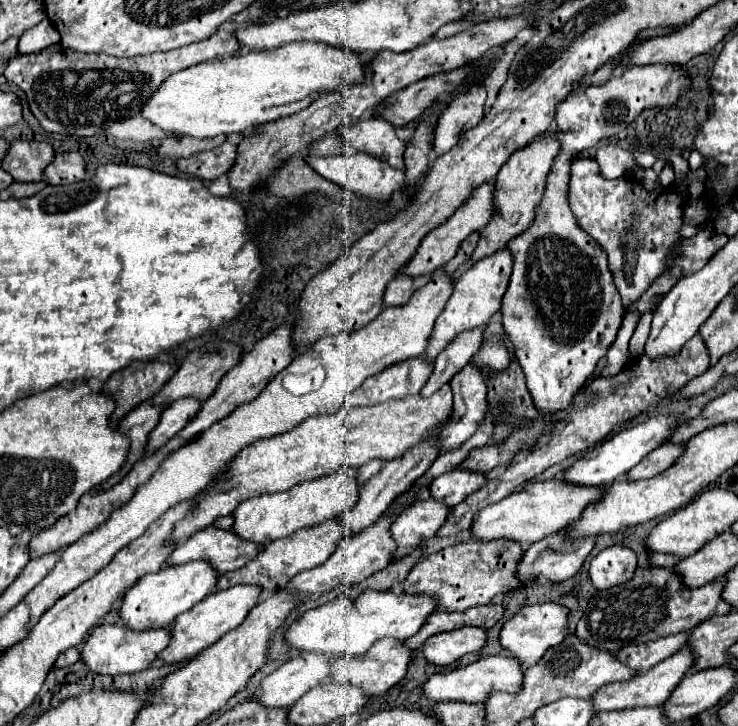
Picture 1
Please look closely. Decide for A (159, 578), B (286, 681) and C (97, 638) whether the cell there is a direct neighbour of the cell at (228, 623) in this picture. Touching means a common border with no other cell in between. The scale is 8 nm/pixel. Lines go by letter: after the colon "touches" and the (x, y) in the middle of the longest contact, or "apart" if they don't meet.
A: touches (191, 608)
B: apart
C: touches (164, 647)

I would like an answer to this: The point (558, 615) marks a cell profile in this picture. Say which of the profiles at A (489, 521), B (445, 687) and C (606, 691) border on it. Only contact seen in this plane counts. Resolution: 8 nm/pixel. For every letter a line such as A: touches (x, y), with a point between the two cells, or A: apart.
A: apart
B: touches (515, 659)
C: apart

